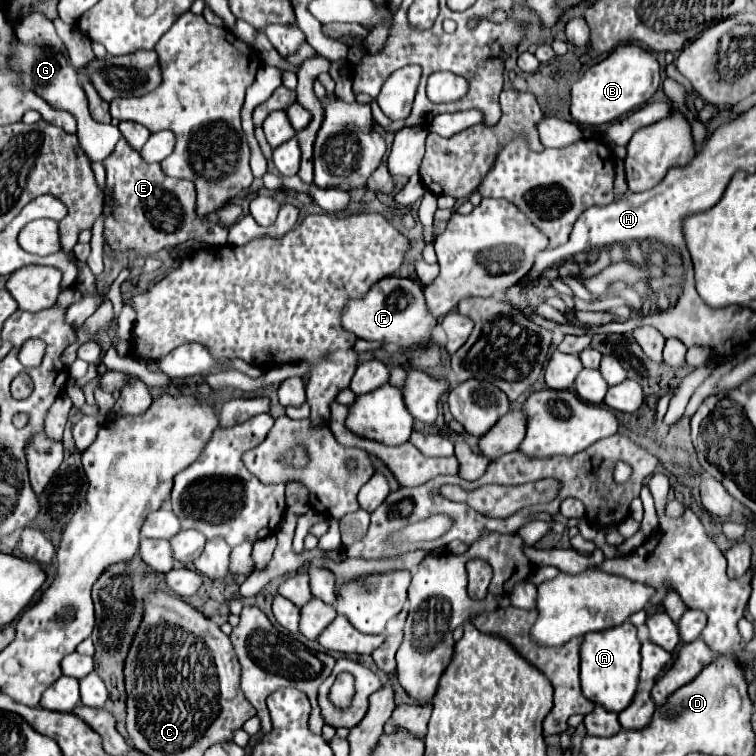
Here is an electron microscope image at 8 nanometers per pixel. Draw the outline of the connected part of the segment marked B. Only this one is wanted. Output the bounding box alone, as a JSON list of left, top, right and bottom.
[570,45,661,125]

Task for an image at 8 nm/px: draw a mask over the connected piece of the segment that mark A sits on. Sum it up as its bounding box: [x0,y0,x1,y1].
[580,621,640,713]

